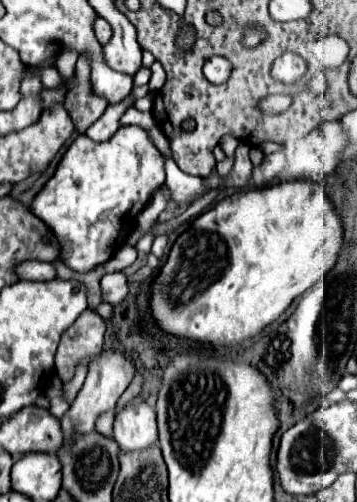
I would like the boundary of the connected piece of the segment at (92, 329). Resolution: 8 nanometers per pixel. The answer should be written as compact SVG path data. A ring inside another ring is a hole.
M82 312L78 320L62 334L58 352L56 352L56 374L62 382L72 380L74 368L84 358L94 358L104 344L106 322L96 312Z

